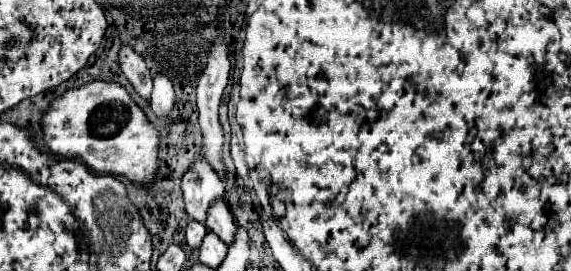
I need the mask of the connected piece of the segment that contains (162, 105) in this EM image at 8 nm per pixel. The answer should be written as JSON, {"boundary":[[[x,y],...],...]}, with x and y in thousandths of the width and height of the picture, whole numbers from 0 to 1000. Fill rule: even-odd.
{"boundary":[[[277,266],[270,280],[263,384],[273,421],[294,421],[305,391],[305,317],[301,317],[301,295],[287,266]]]}

